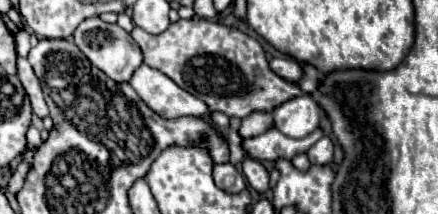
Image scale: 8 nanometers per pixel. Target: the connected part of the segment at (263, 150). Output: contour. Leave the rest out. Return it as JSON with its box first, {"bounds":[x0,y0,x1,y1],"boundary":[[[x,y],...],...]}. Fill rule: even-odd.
{"bounds":[242,128,324,160],"boundary":[[[270,128],[260,136],[242,138],[242,148],[248,152],[250,158],[256,160],[278,160],[278,158],[292,158],[298,152],[308,152],[308,148],[318,142],[324,136],[322,128],[314,130],[310,136],[294,140],[286,134],[282,134],[278,128]]]}

